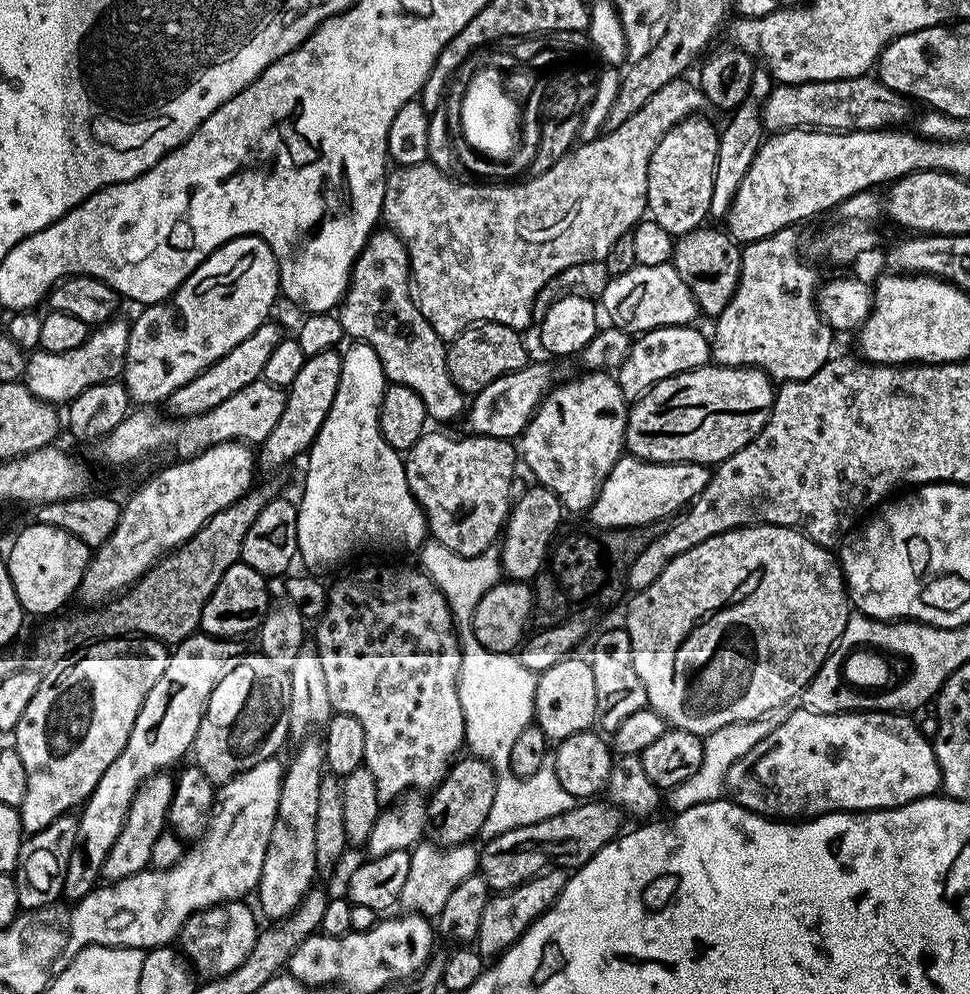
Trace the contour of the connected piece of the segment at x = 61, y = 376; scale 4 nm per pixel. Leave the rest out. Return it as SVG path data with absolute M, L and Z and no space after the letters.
M113 318L107 324L101 324L95 330L89 331L80 348L68 349L62 353L50 353L36 350L28 357L28 369L24 371L23 383L28 385L35 396L48 404L64 406L82 390L95 384L120 380L124 371L126 346L128 345L129 321Z

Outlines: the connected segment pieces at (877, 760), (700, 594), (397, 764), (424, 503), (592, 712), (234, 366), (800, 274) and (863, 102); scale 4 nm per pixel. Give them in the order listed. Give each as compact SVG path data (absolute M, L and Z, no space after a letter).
M801 706L794 714L790 714L790 718L786 718L786 722L782 722L782 726L778 726L778 730L766 734L766 738L762 738L762 742L758 742L758 746L754 746L754 750L742 754L742 758L738 758L738 762L734 762L734 766L730 766L730 770L724 779L727 799L735 804L737 809L754 812L757 816L765 818L777 816L780 820L788 820L791 816L825 815L824 817L827 817L834 812L871 812L881 808L900 808L904 804L909 804L915 800L937 795L941 791L942 785L940 782L940 767L938 766L933 741L920 733L915 719L913 721L907 720L904 716L907 715L896 710L814 712L811 708Z
M753 524L706 538L702 546L694 546L694 550L678 554L678 558L674 558L674 562L670 562L670 566L658 574L658 582L646 586L646 590L635 593L631 598L633 600L628 604L628 613L622 624L630 634L634 670L638 670L642 686L646 686L647 707L653 708L664 719L665 725L702 737L722 726L758 718L766 714L766 710L774 710L774 706L782 706L782 702L790 702L790 698L799 696L835 648L837 640L846 630L850 615L848 586L844 582L844 570L840 567L837 553L831 547L816 544L797 528L783 528L777 524Z
M372 564L369 568L360 568L349 576L344 576L336 585L328 588L328 601L324 613L315 621L316 637L314 643L318 650L318 659L322 662L322 671L326 678L326 694L330 694L330 706L333 712L350 714L358 718L359 725L366 732L366 754L363 767L368 768L378 786L381 801L396 802L413 790L435 790L444 780L444 776L465 747L462 702L459 701L458 680L460 670L460 645L452 613L438 586L419 567L391 568L388 564Z
M425 431L418 442L414 442L414 446L408 449L403 462L406 482L428 520L431 539L454 550L454 554L459 556L477 556L497 543L507 521L514 503L512 479L516 476L516 464L518 468L518 452L511 440L463 435L451 436L448 432Z
M573 654L538 676L533 706L534 724L550 742L565 740L570 738L570 734L587 732L596 724L598 693L594 686L594 670L587 659L579 660L578 657Z
M265 322L262 326L258 326L258 330L254 334L250 334L250 338L238 342L238 346L234 346L234 350L230 350L225 356L218 358L206 371L200 372L193 380L186 382L186 386L178 386L178 390L174 390L174 394L170 394L167 398L167 415L173 418L183 418L197 416L206 410L214 410L214 406L222 406L222 402L226 402L226 398L238 394L238 390L242 390L242 386L250 386L250 382L261 379L266 361L270 359L270 353L282 339L279 326L272 323Z
M789 226L766 238L743 245L740 253L740 277L734 290L734 298L730 298L726 310L722 310L722 314L715 317L716 329L710 332L711 359L719 367L760 368L773 381L787 382L810 378L833 359L834 333L816 308L818 279L816 280L815 270L800 261L802 248L801 245L800 248L796 245L796 231L795 227Z
M875 75L809 84L776 84L764 100L762 115L769 133L795 128L814 128L826 132L874 132L900 126L908 116L909 97L890 90Z

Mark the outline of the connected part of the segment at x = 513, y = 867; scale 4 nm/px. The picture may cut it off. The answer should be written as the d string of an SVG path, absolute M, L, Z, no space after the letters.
M589 798L573 803L562 814L554 814L554 818L542 818L542 822L518 826L514 830L506 830L506 834L498 834L498 838L484 840L479 849L479 875L483 876L493 893L498 893L509 892L511 888L517 888L552 868L575 870L590 862L602 846L621 835L620 823L623 820L626 820L625 813L607 799Z

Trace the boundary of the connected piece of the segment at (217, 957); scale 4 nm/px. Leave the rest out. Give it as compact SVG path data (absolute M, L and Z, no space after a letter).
M230 900L227 904L216 904L213 908L194 913L182 926L178 937L179 947L189 965L197 973L201 972L201 977L225 976L230 974L230 970L238 970L238 966L246 962L246 954L254 950L258 931L257 913L255 911L252 913L246 905L247 903L239 900Z

